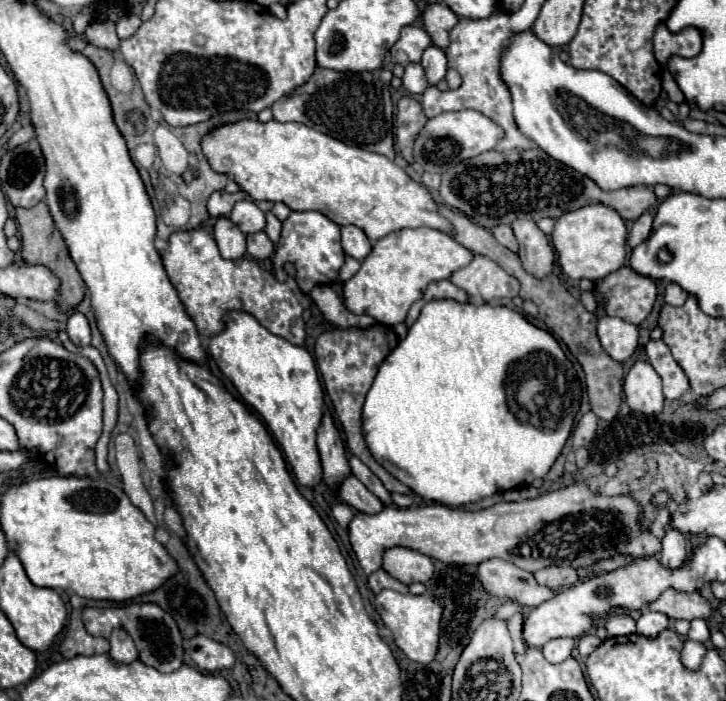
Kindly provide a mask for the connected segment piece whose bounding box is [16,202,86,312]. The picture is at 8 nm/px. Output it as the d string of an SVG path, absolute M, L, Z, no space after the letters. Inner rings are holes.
M38 202L34 208L16 208L16 224L20 230L20 240L22 240L22 260L26 264L42 264L46 268L52 270L52 274L56 278L60 278L60 286L56 290L56 302L60 312L74 312L76 306L82 302L84 298L84 280L76 268L76 264L70 260L68 248L58 232L58 228L54 226L54 220L48 212L46 202Z

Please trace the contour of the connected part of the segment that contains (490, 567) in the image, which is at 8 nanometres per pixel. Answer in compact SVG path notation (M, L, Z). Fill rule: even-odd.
M490 558L478 564L478 578L490 596L518 602L524 608L534 608L554 596L554 592L540 586L530 572L500 558Z

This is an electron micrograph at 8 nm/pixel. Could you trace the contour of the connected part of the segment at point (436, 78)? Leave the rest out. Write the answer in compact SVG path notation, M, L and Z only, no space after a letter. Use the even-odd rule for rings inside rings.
M430 46L426 48L424 56L422 56L422 68L426 72L426 78L432 86L436 86L440 80L444 80L446 76L446 70L448 70L448 64L446 64L446 52L442 52L440 48L436 46Z

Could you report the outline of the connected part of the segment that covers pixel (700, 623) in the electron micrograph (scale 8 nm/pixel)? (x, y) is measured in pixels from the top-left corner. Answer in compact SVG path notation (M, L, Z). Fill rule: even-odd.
M692 620L692 622L690 622L688 638L690 638L690 640L696 640L696 642L708 642L710 630L708 630L706 622L704 622L704 620Z

